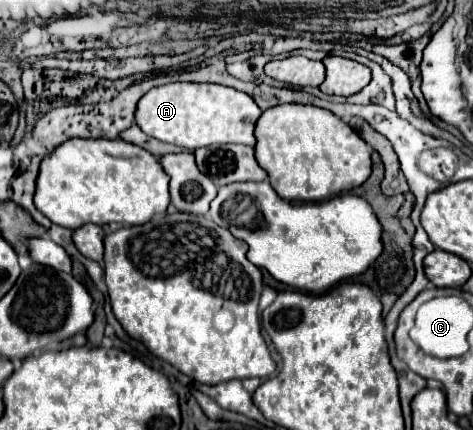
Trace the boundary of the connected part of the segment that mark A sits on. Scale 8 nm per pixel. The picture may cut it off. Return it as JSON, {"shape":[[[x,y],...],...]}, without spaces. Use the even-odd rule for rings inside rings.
{"shape":[[[174,82],[166,86],[152,88],[138,102],[136,124],[152,138],[176,144],[188,150],[196,150],[210,144],[248,144],[254,146],[254,126],[260,118],[262,110],[252,100],[252,96],[238,92],[220,84],[190,84],[190,82]]]}

